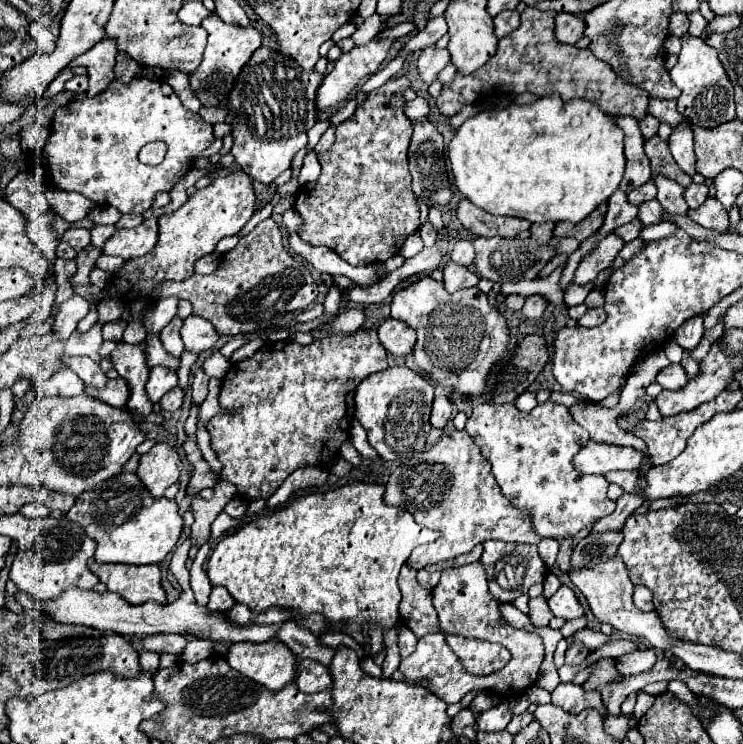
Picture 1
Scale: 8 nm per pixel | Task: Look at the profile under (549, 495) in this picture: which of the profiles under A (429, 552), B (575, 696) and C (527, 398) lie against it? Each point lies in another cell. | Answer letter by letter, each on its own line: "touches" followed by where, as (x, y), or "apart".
A: touches (499, 485)
B: apart
C: touches (521, 410)

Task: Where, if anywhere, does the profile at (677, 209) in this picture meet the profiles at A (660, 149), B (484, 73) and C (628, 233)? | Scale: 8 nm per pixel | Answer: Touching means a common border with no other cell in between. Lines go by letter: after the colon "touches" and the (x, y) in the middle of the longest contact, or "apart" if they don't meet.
A: touches (671, 179)
B: apart
C: apart

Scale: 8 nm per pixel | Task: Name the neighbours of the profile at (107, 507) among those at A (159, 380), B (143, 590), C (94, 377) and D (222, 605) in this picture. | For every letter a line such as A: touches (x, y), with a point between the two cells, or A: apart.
A: apart
B: touches (108, 563)
C: apart
D: apart

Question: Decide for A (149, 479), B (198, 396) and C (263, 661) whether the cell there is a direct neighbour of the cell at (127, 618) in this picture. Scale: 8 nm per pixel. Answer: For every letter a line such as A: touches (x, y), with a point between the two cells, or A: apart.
A: apart
B: apart
C: touches (252, 642)

